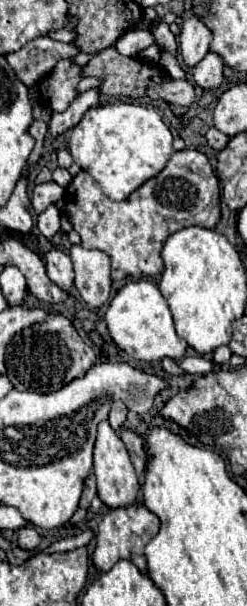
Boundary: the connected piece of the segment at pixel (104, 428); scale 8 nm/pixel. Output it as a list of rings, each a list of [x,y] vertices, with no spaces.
[[[108,421],[98,423],[98,435],[94,445],[94,473],[98,481],[98,497],[108,507],[128,507],[136,501],[138,495],[138,477],[134,471],[134,465],[130,461],[128,449],[120,435],[110,427]]]

